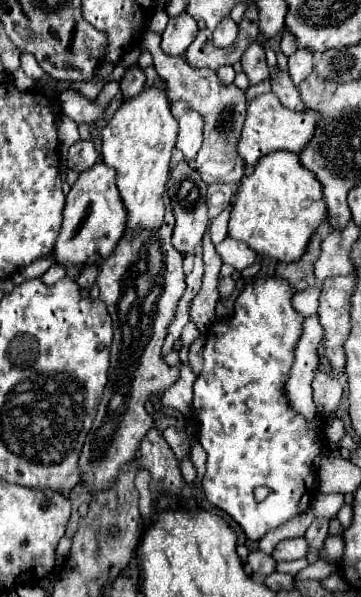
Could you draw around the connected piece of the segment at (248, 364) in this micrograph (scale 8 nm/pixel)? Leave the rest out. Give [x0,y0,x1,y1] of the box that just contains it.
[192,277,322,541]

